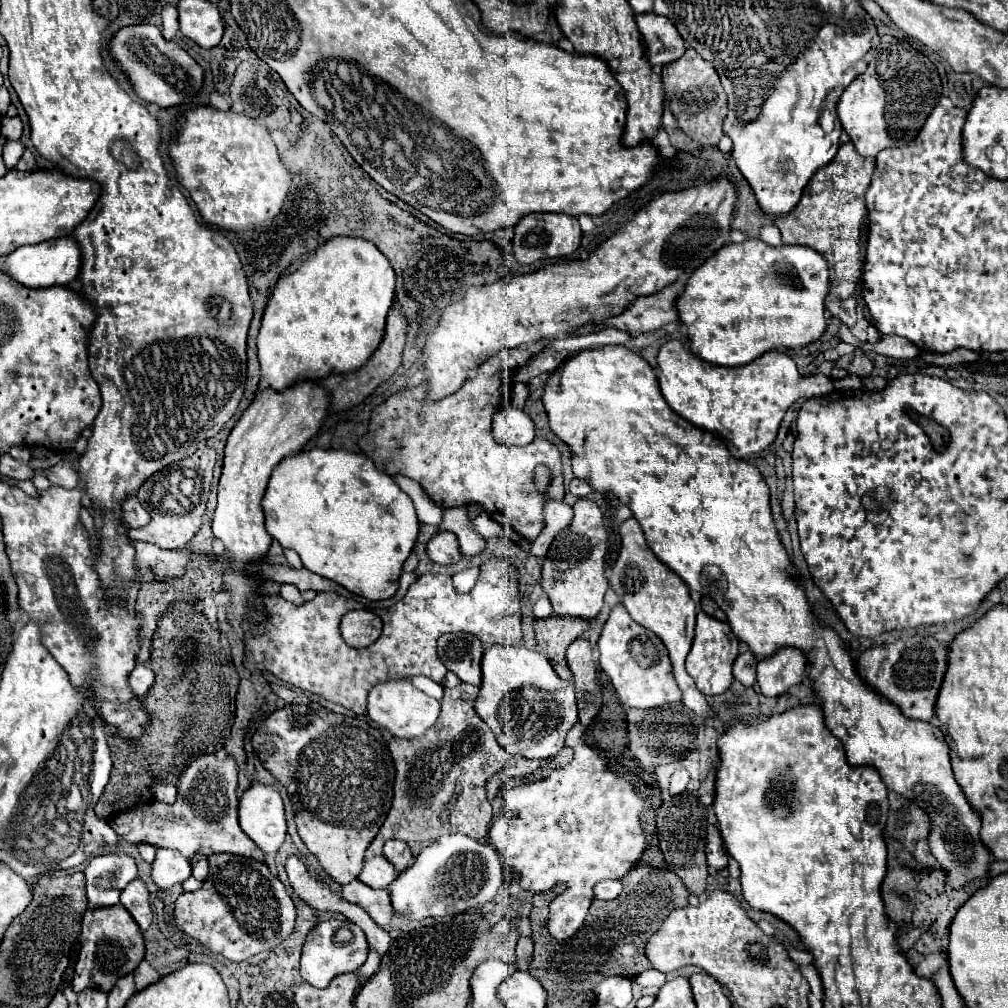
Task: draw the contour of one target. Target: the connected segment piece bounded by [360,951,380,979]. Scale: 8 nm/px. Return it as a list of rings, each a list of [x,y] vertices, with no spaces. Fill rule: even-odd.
[[[370,951],[370,953],[368,953],[368,959],[366,959],[366,963],[360,967],[360,977],[364,975],[364,979],[366,979],[368,975],[376,973],[378,965],[380,965],[380,957],[378,957],[374,951]]]

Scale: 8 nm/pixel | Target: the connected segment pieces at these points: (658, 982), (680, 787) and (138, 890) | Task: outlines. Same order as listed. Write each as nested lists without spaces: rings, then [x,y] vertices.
[[[650,969],[650,971],[640,973],[634,981],[638,985],[642,985],[642,987],[662,987],[666,983],[666,975],[660,973],[660,971],[656,971],[656,969]]]
[[[676,769],[676,773],[672,774],[670,781],[670,793],[676,795],[676,793],[682,793],[686,790],[688,783],[690,782],[690,773],[686,769]]]
[[[134,879],[132,883],[128,883],[128,887],[120,895],[120,903],[132,915],[132,919],[138,923],[138,927],[142,931],[146,931],[152,921],[152,909],[148,905],[146,885],[140,879]]]

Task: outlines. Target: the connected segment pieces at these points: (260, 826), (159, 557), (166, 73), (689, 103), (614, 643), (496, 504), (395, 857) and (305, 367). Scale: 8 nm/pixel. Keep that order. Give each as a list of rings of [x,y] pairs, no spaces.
[[[252,785],[248,793],[240,797],[240,827],[242,831],[262,849],[266,855],[266,864],[271,873],[278,877],[278,870],[275,864],[276,851],[282,845],[286,837],[286,819],[284,819],[284,803],[280,793],[274,787],[268,785]]]
[[[134,541],[132,545],[136,547],[136,565],[138,565],[136,581],[146,581],[146,579],[166,581],[170,577],[180,577],[192,557],[190,549],[166,551],[152,543],[142,543],[142,541]]]
[[[132,25],[120,29],[110,45],[114,59],[128,73],[134,91],[142,101],[168,109],[182,105],[200,93],[204,83],[202,67],[178,43],[166,41],[156,25]]]
[[[686,49],[686,53],[662,67],[662,83],[664,83],[664,97],[670,113],[676,117],[678,127],[694,141],[702,145],[718,145],[722,139],[722,123],[726,117],[726,93],[720,85],[718,73],[712,63],[704,61],[698,51]]]
[[[616,605],[612,609],[598,639],[598,649],[600,649],[598,663],[602,671],[610,677],[624,707],[652,709],[680,701],[682,693],[672,675],[672,665],[664,643],[656,635],[640,627],[636,621],[632,621],[624,605]]]
[[[536,341],[530,347],[522,345],[522,347],[516,347],[510,351],[500,351],[498,355],[484,361],[478,367],[476,375],[464,381],[460,391],[456,391],[454,395],[448,395],[436,403],[424,405],[424,407],[422,407],[422,399],[426,397],[426,385],[418,385],[416,389],[408,389],[408,391],[392,395],[386,403],[382,403],[380,407],[376,407],[372,411],[368,433],[360,439],[362,451],[374,461],[376,469],[380,469],[388,475],[400,473],[400,475],[406,475],[406,477],[418,481],[436,505],[440,505],[440,507],[482,505],[494,521],[502,523],[504,527],[512,527],[524,539],[534,541],[544,527],[544,517],[542,517],[544,495],[540,495],[534,485],[534,469],[536,469],[536,465],[546,465],[550,469],[552,483],[548,487],[548,495],[552,499],[562,499],[566,489],[564,479],[562,479],[560,453],[546,437],[540,436],[536,436],[526,447],[502,445],[502,443],[494,441],[494,437],[492,437],[490,419],[508,401],[510,383],[506,383],[506,381],[510,379],[512,369],[524,365],[542,347],[544,347],[544,341]]]
[[[390,839],[384,845],[384,857],[396,867],[396,871],[404,871],[406,867],[410,867],[414,863],[414,855],[410,853],[408,845],[398,839]]]
[[[334,237],[316,255],[304,261],[298,271],[282,275],[272,287],[262,327],[258,333],[260,391],[284,391],[300,381],[318,381],[332,373],[348,373],[360,369],[376,351],[384,335],[386,315],[394,303],[394,269],[374,243],[354,237]]]

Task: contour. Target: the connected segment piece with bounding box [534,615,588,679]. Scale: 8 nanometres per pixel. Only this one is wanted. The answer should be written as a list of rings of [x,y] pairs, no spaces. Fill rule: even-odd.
[[[550,615],[546,619],[534,621],[538,651],[550,659],[554,671],[562,679],[572,679],[572,673],[566,665],[566,649],[586,629],[588,629],[588,621],[582,617]]]

